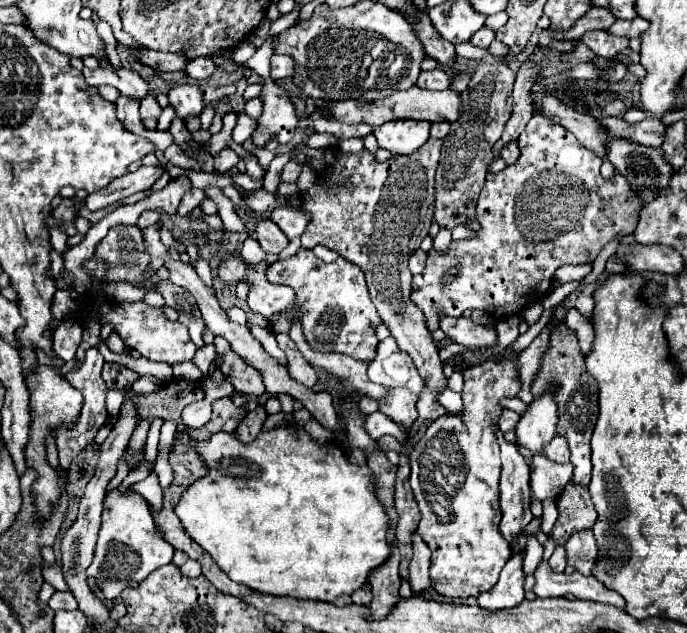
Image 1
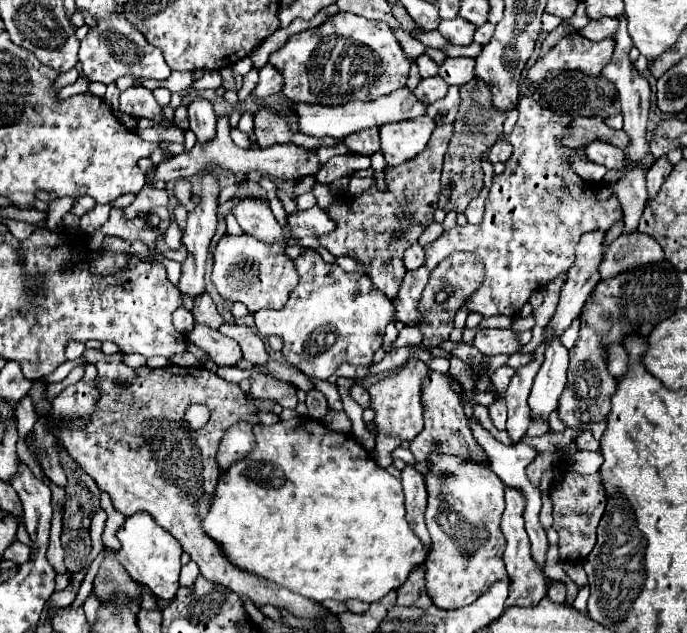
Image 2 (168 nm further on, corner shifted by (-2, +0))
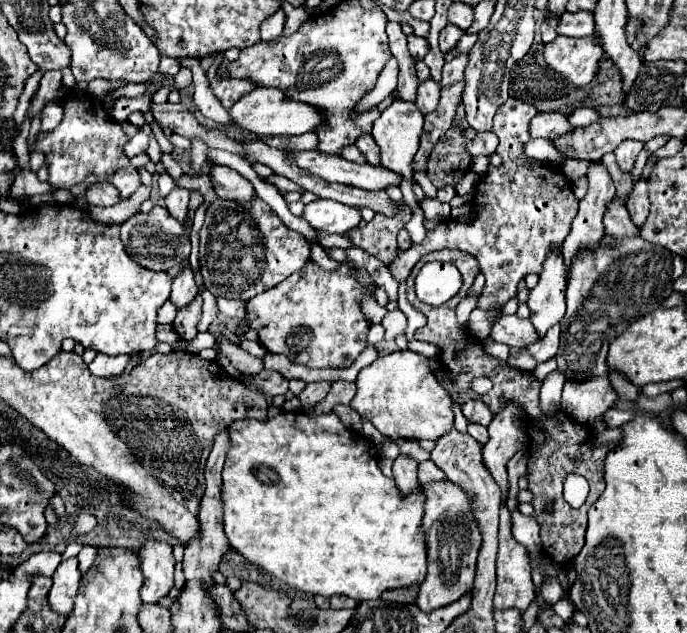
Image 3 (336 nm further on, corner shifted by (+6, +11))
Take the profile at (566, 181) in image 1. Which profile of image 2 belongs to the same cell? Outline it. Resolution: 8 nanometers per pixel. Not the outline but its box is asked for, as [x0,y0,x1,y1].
[395,97,623,327]

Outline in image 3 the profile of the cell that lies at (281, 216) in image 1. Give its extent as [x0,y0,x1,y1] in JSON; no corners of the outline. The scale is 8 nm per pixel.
[301,198,361,234]

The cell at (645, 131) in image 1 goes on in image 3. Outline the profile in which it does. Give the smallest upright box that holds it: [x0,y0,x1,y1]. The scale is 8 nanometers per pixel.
[529,112,573,140]

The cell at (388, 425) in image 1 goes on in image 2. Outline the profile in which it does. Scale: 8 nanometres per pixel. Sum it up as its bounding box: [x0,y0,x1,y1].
[323,411,351,433]

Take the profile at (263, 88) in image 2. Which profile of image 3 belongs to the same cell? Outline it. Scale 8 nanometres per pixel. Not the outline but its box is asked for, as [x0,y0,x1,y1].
[207,68,257,110]

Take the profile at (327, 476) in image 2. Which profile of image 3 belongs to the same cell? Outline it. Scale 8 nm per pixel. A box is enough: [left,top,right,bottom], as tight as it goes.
[221,412,427,600]

